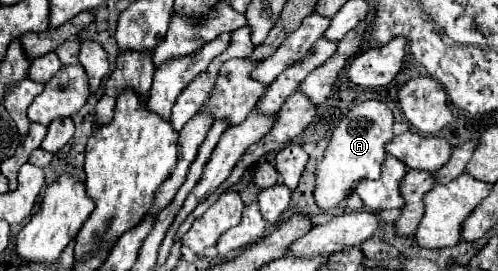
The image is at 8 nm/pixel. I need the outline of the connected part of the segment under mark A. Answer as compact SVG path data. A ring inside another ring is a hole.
M364 101L350 109L350 113L334 129L330 145L324 151L324 159L316 169L314 199L318 207L330 209L346 199L362 179L376 179L382 173L386 161L386 143L392 141L394 115L382 101Z

